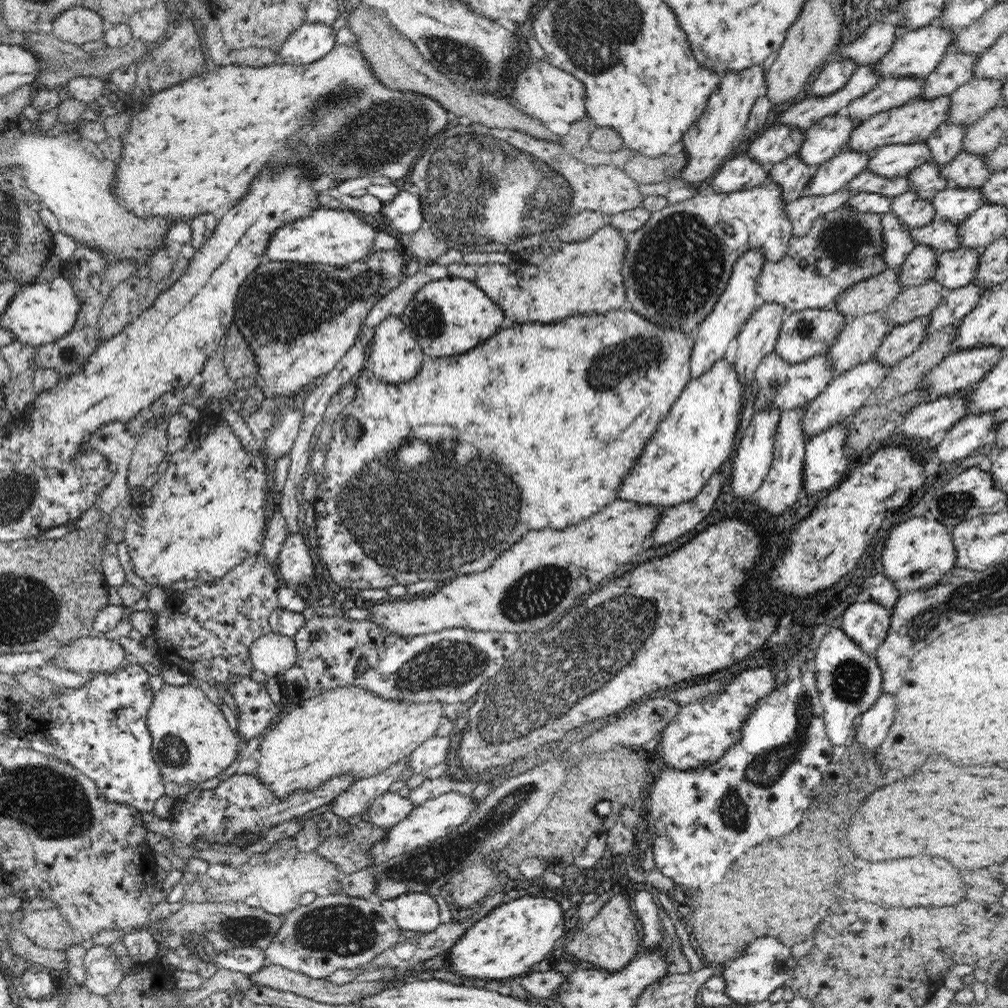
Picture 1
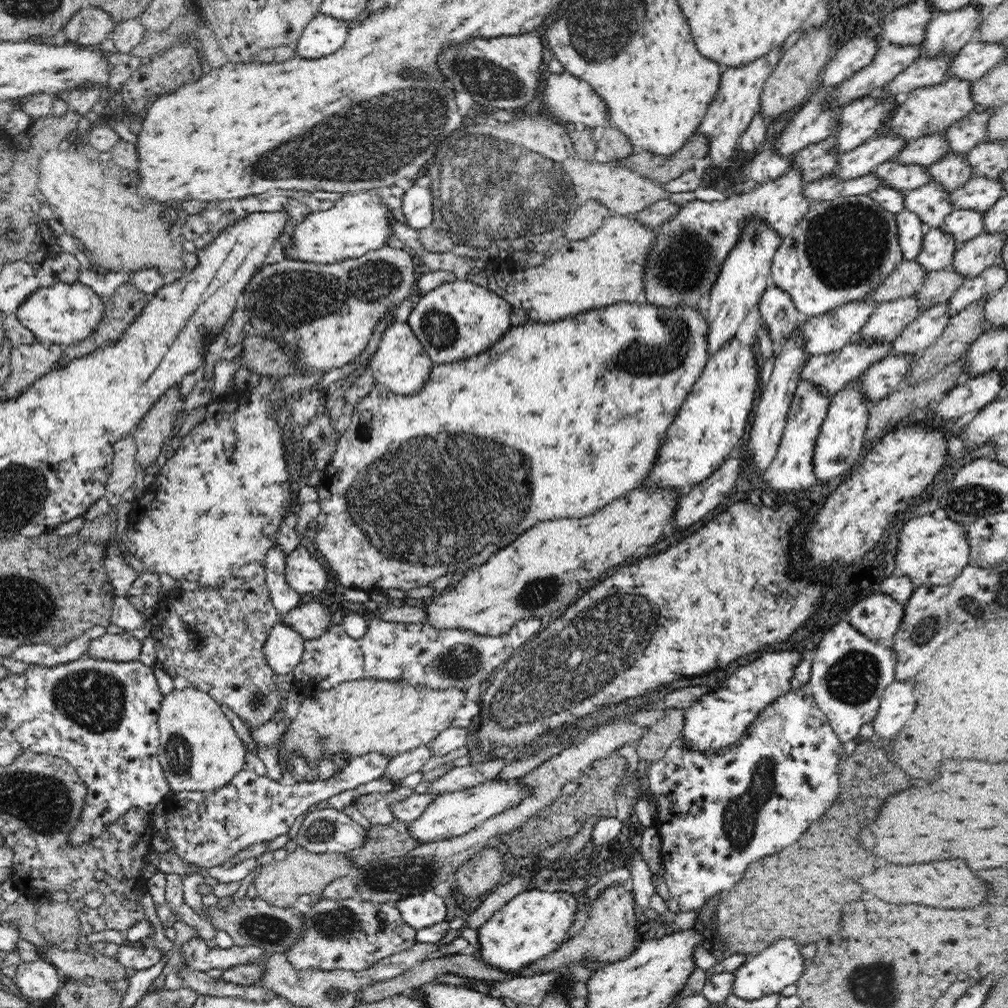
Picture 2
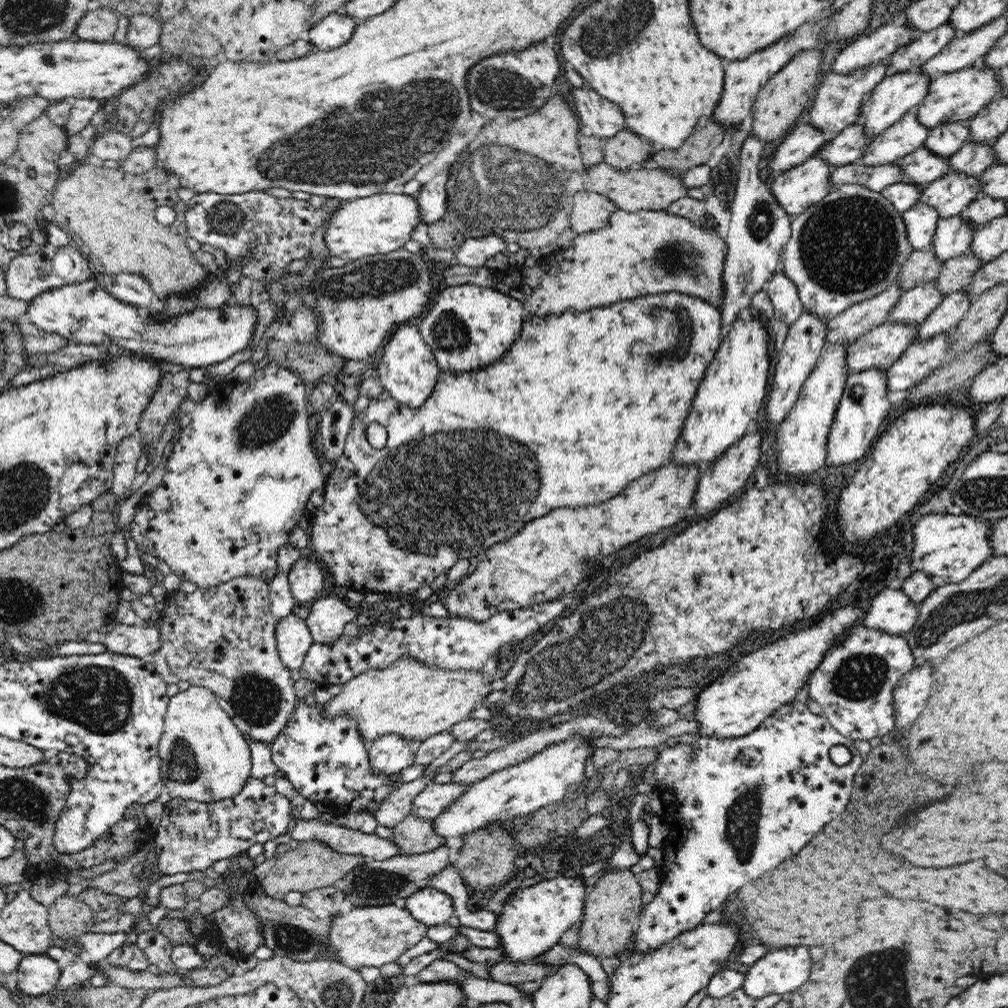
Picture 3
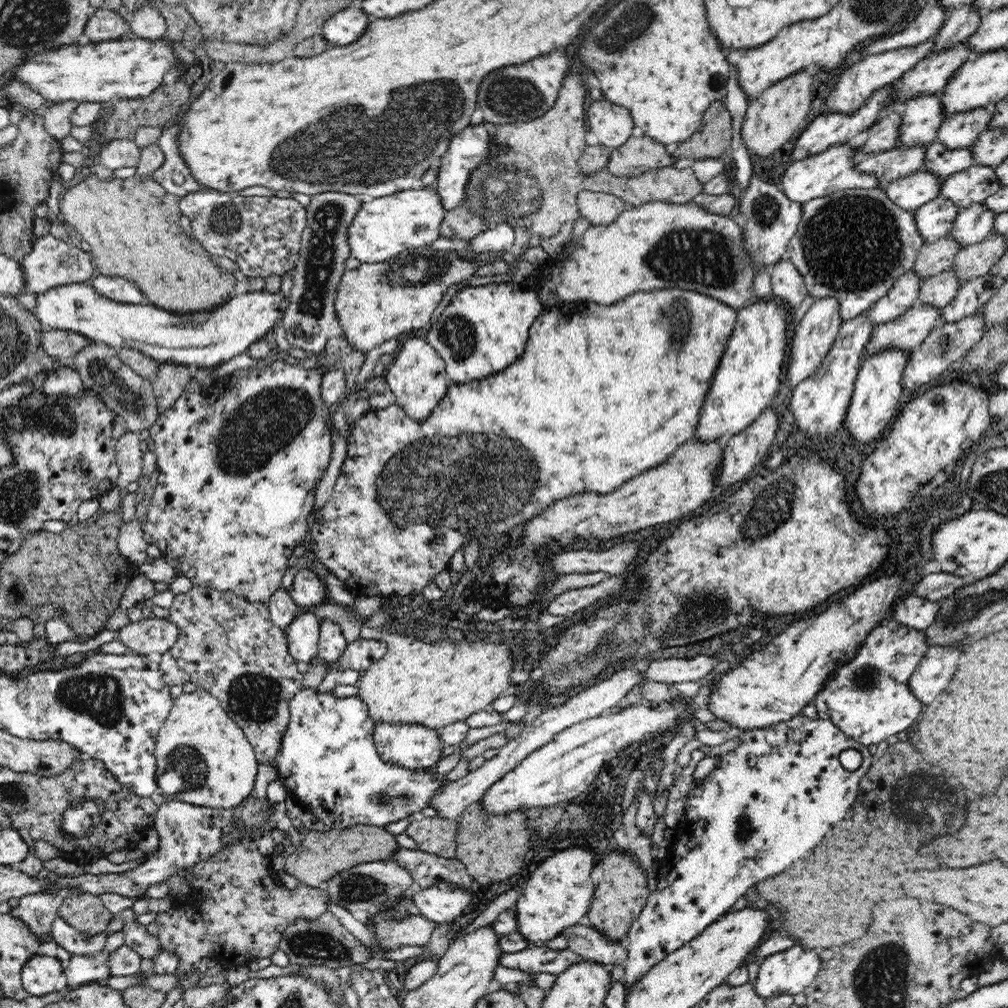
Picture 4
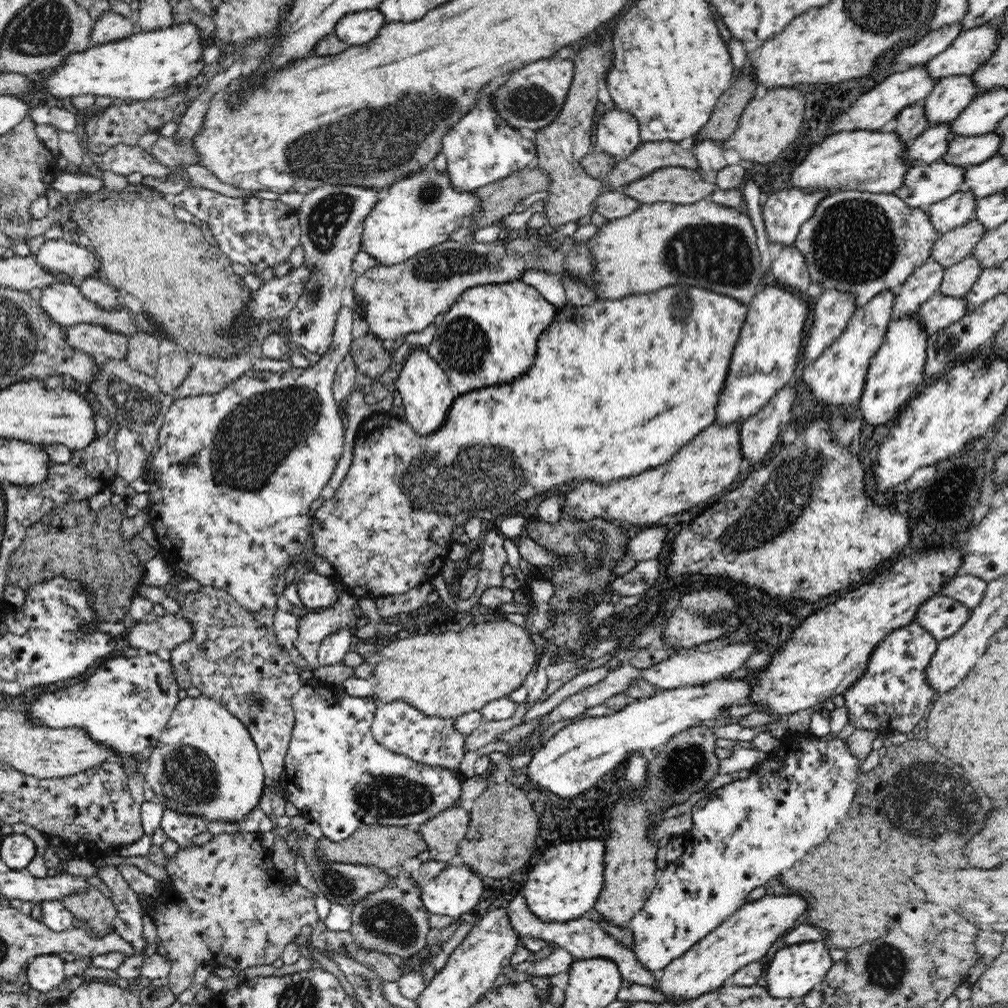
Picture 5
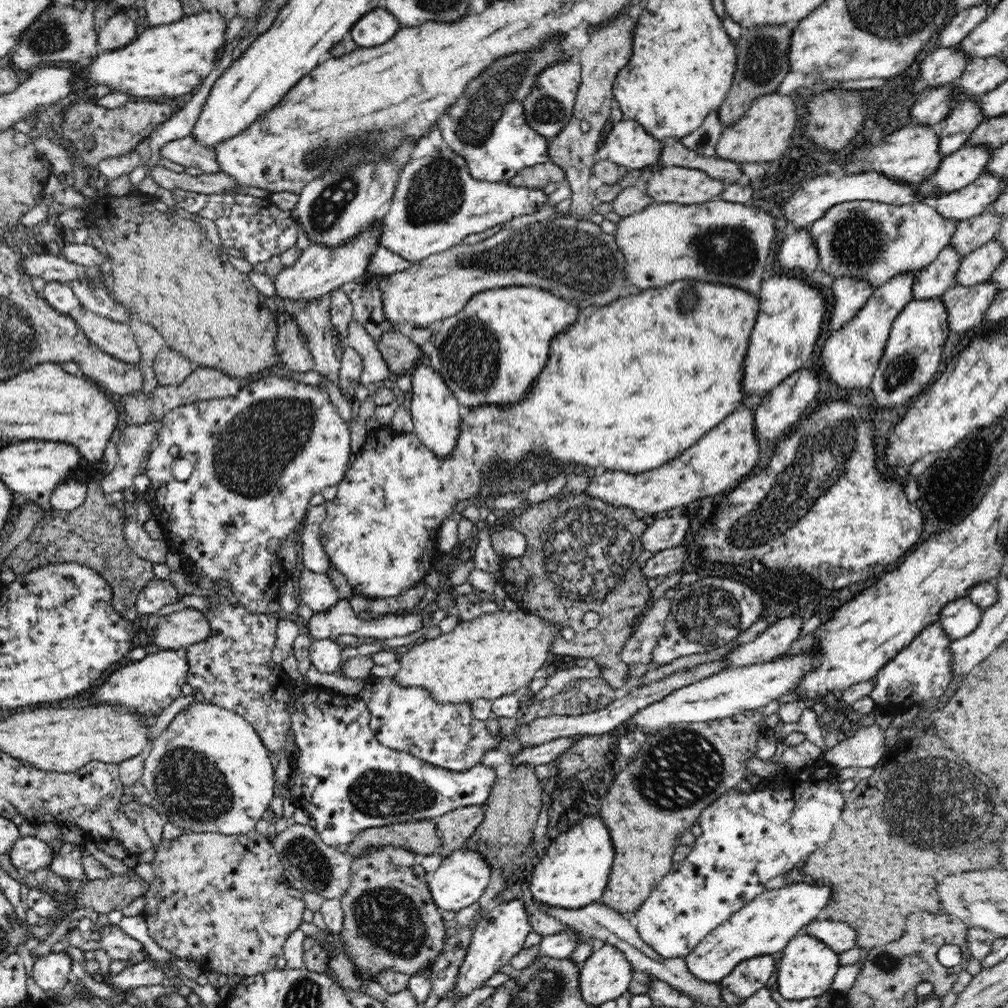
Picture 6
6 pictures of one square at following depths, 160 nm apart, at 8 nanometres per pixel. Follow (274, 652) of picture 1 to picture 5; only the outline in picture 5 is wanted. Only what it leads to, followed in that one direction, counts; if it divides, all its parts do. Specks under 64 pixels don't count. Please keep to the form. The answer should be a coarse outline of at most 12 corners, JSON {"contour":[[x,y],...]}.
{"contour":[[350,593],[331,608],[299,618],[294,649],[311,670],[320,666],[322,640],[355,629],[359,616]]}

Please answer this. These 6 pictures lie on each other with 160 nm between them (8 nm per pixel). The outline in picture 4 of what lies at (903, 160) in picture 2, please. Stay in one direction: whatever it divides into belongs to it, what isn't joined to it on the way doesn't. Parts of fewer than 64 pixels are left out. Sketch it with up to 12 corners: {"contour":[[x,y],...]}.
{"contour":[[990,108],[942,120],[936,140],[950,150],[976,142],[992,118]]}

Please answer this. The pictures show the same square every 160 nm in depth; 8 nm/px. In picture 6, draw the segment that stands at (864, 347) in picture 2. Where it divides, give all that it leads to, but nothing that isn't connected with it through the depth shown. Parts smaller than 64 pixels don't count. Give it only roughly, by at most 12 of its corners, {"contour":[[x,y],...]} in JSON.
{"contour":[[990,280],[953,285],[940,300],[948,330],[978,325],[997,295]]}

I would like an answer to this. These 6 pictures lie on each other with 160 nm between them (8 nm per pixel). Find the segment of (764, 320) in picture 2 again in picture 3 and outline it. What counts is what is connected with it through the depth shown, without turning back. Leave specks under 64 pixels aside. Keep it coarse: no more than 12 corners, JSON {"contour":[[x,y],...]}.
{"contour":[[782,272],[766,284],[774,318],[789,327],[804,309]]}

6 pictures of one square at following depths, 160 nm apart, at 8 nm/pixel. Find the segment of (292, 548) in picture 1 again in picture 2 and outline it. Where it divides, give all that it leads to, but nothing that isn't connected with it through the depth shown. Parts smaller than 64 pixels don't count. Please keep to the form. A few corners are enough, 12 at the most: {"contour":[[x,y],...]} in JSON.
{"contour":[[303,544],[286,553],[285,577],[298,593],[326,588],[326,572]]}

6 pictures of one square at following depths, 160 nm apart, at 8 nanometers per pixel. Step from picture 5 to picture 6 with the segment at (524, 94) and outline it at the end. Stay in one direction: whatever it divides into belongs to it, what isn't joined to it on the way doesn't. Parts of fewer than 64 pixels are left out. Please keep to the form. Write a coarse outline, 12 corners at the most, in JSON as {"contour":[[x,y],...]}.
{"contour":[[579,63],[540,70],[522,100],[524,121],[543,137],[568,124]]}

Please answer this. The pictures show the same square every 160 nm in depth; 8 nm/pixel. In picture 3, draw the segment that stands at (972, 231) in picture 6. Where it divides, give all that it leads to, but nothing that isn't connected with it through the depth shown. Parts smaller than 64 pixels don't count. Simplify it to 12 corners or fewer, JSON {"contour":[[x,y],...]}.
{"contour":[[932,250],[914,251],[895,282],[902,292],[939,276]]}

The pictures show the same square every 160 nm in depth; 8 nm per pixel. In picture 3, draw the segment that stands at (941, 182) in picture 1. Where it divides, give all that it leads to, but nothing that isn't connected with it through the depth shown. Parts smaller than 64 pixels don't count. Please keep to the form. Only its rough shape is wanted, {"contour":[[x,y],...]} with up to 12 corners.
{"contour":[[990,142],[965,143],[947,156],[949,172],[968,177],[994,163]]}

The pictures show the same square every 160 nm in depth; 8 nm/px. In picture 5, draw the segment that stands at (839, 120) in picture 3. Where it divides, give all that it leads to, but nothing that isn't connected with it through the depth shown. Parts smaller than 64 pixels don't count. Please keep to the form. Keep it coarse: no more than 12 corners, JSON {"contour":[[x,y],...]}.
{"contour":[[960,23],[943,26],[896,52],[893,72],[926,65],[944,52]]}

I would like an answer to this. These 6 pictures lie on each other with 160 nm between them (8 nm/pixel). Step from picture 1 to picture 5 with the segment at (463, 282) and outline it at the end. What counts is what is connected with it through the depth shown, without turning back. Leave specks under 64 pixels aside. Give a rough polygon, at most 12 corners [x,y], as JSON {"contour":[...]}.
{"contour":[[520,280],[468,288],[425,348],[459,394],[532,367],[556,312]]}

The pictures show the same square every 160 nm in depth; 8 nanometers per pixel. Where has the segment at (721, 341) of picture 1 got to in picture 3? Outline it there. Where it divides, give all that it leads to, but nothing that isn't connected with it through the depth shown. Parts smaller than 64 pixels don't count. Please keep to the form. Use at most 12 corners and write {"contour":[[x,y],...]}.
{"contour":[[747,134],[723,265],[720,337],[778,274],[788,213]]}

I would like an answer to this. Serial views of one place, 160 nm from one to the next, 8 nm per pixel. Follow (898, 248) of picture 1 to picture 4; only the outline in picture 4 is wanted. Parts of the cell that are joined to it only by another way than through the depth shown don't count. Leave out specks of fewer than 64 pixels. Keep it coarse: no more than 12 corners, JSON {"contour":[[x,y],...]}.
{"contour":[[942,196],[915,210],[925,244],[947,237],[959,211]]}

